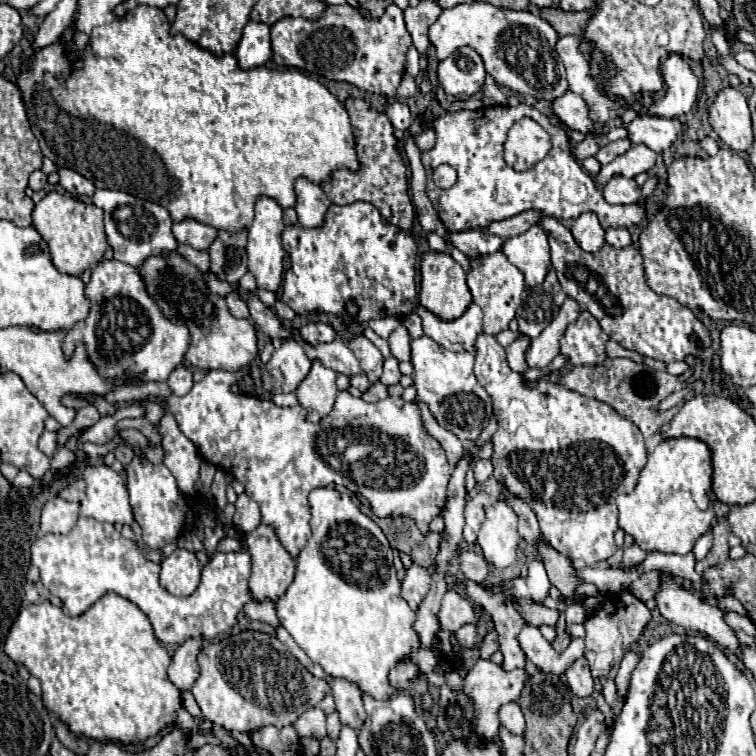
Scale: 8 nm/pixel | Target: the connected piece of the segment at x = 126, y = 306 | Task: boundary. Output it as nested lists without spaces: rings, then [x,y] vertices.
[[[116,259],[100,261],[98,265],[92,267],[92,279],[86,285],[86,295],[90,299],[90,313],[84,321],[76,323],[70,329],[72,335],[68,335],[68,339],[64,339],[64,347],[68,347],[68,351],[72,351],[72,343],[76,343],[76,339],[84,339],[84,345],[88,347],[88,355],[92,355],[92,363],[96,363],[96,367],[102,375],[116,377],[116,375],[122,375],[124,371],[128,371],[132,375],[144,375],[142,377],[144,383],[146,381],[166,381],[170,371],[182,363],[184,353],[190,347],[188,327],[176,325],[164,317],[158,303],[148,295],[144,279],[140,277],[136,267],[120,263]]]

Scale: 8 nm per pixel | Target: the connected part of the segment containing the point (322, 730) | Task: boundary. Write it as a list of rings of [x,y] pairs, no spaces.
[[[320,707],[306,709],[294,723],[292,727],[300,737],[316,737],[324,739],[326,737],[326,715],[322,713]]]

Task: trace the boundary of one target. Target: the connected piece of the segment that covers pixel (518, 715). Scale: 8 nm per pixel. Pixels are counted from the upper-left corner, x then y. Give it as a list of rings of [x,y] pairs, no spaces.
[[[508,703],[508,705],[502,705],[500,711],[498,711],[498,719],[500,719],[500,725],[506,727],[512,735],[522,735],[526,725],[524,725],[524,715],[518,707],[518,703]]]

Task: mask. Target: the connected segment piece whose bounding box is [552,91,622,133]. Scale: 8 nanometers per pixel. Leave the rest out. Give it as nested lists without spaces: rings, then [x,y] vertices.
[[[566,91],[564,95],[556,97],[552,101],[552,109],[554,109],[554,113],[558,115],[560,121],[564,121],[570,129],[576,129],[580,133],[588,133],[588,131],[608,133],[612,127],[622,123],[622,119],[614,119],[606,129],[602,129],[600,125],[592,123],[592,119],[588,117],[586,103],[580,99],[580,95],[572,95],[572,91]]]

